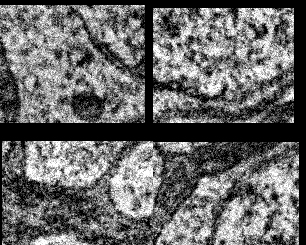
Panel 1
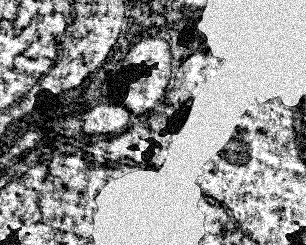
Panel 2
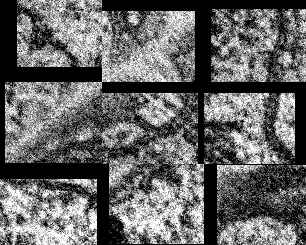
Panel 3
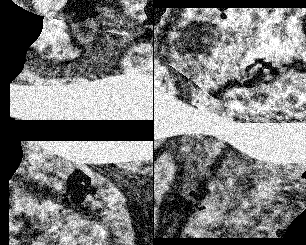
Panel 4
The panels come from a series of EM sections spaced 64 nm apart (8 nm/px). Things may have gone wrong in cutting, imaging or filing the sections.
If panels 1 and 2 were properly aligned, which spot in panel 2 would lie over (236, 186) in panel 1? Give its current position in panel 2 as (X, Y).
(41, 79)

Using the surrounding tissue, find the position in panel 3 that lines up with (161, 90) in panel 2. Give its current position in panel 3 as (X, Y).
(180, 108)

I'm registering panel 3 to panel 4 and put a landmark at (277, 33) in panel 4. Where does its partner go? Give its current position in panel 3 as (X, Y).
(84, 37)

